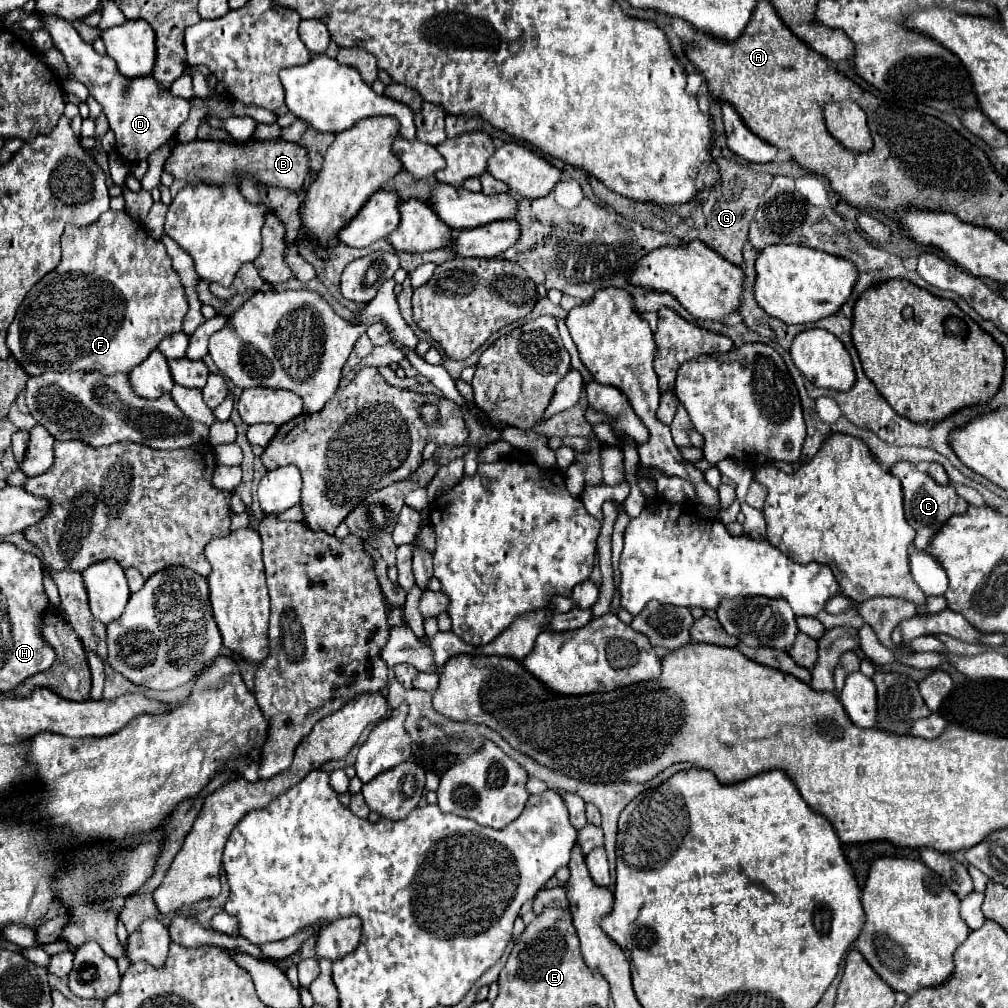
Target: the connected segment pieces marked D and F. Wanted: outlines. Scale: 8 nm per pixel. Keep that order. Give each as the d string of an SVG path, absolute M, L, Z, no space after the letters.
M38 12L34 14L42 20L42 28L52 36L54 46L64 54L66 62L70 64L70 76L80 80L90 90L90 94L102 104L110 128L116 134L116 150L122 160L128 160L130 164L136 164L138 160L146 160L154 150L158 150L176 134L180 124L186 122L190 114L188 100L172 96L170 90L160 86L152 76L124 78L118 72L116 62L112 62L112 58L96 54L94 48L80 38L72 22L58 16L48 16Z
M106 210L90 226L66 226L62 234L62 262L26 294L8 328L6 344L30 376L64 370L98 370L102 374L130 372L158 348L162 338L182 330L188 308L186 290L178 272L172 268L166 248L126 210Z

